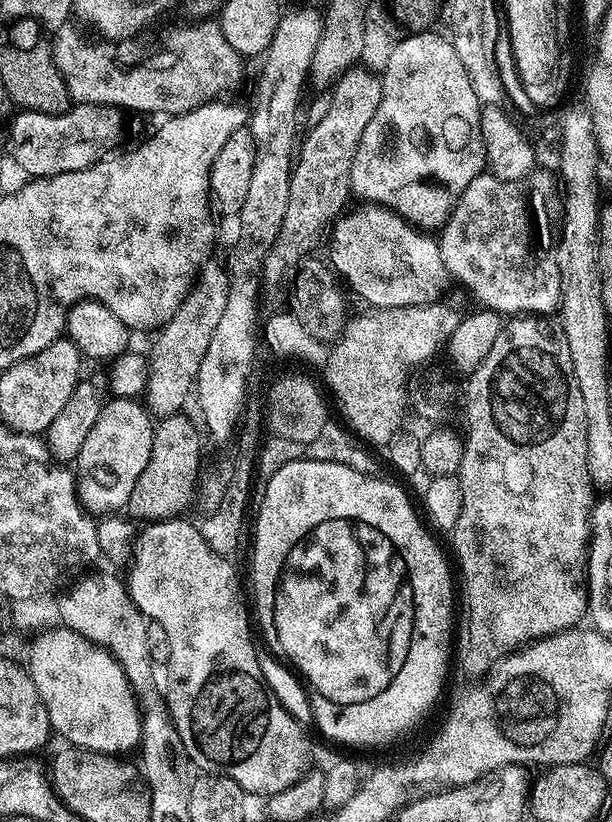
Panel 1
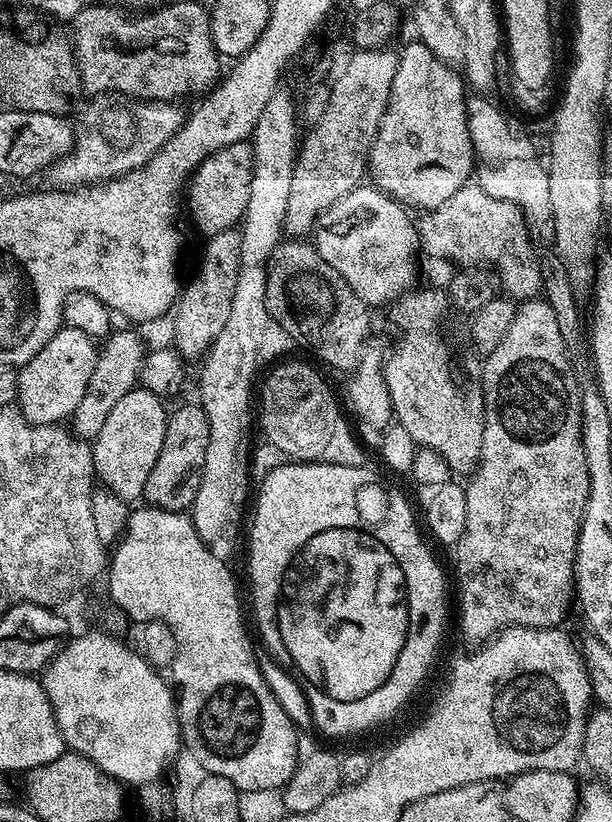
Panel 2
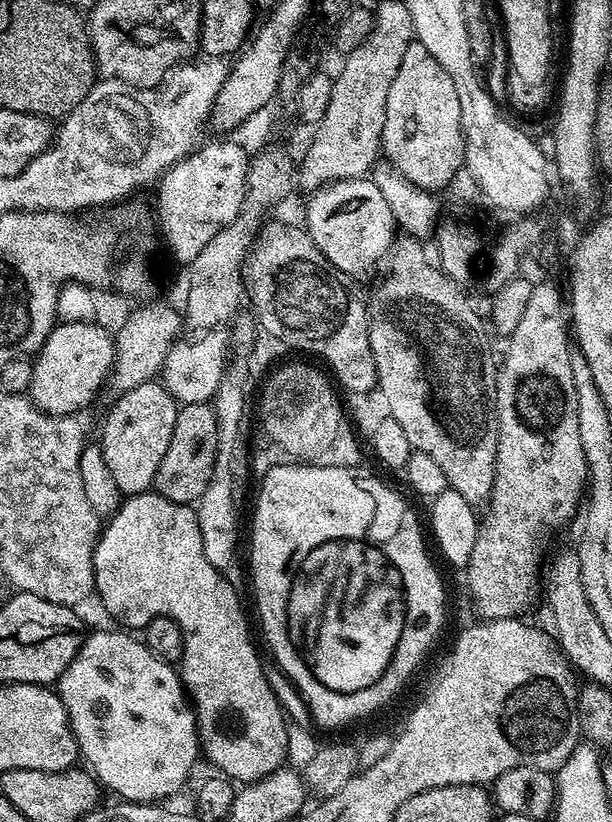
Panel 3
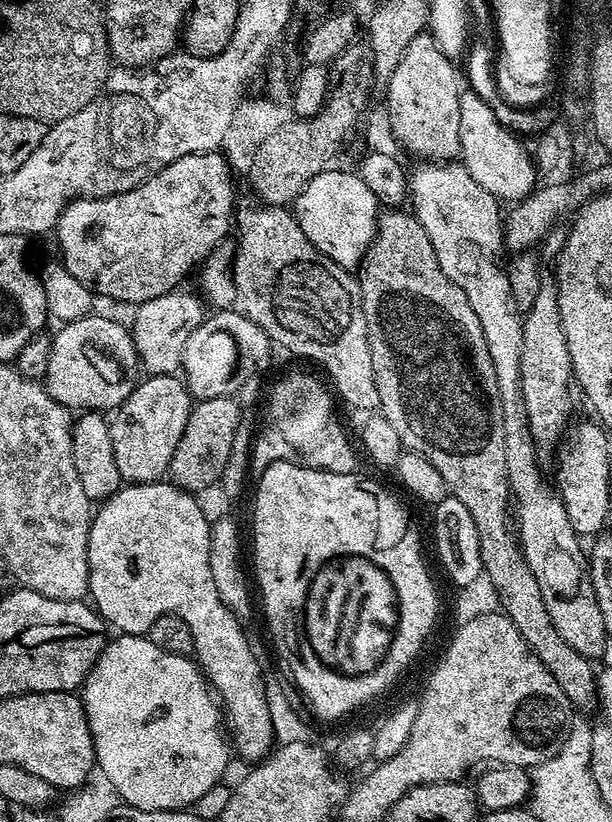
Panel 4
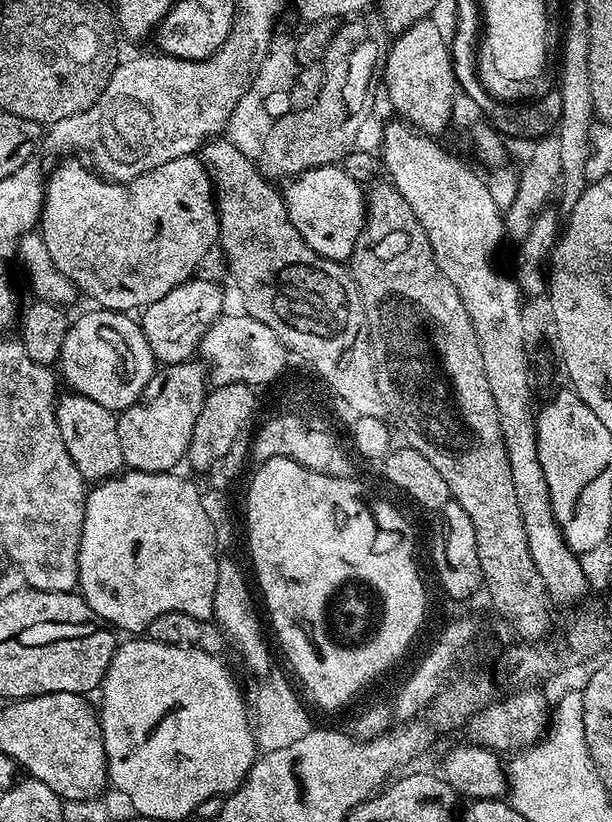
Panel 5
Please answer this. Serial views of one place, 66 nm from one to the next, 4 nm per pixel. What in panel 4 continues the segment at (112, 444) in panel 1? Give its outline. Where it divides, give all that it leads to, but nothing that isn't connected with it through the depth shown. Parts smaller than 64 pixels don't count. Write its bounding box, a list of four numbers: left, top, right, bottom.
[110,375,194,484]

